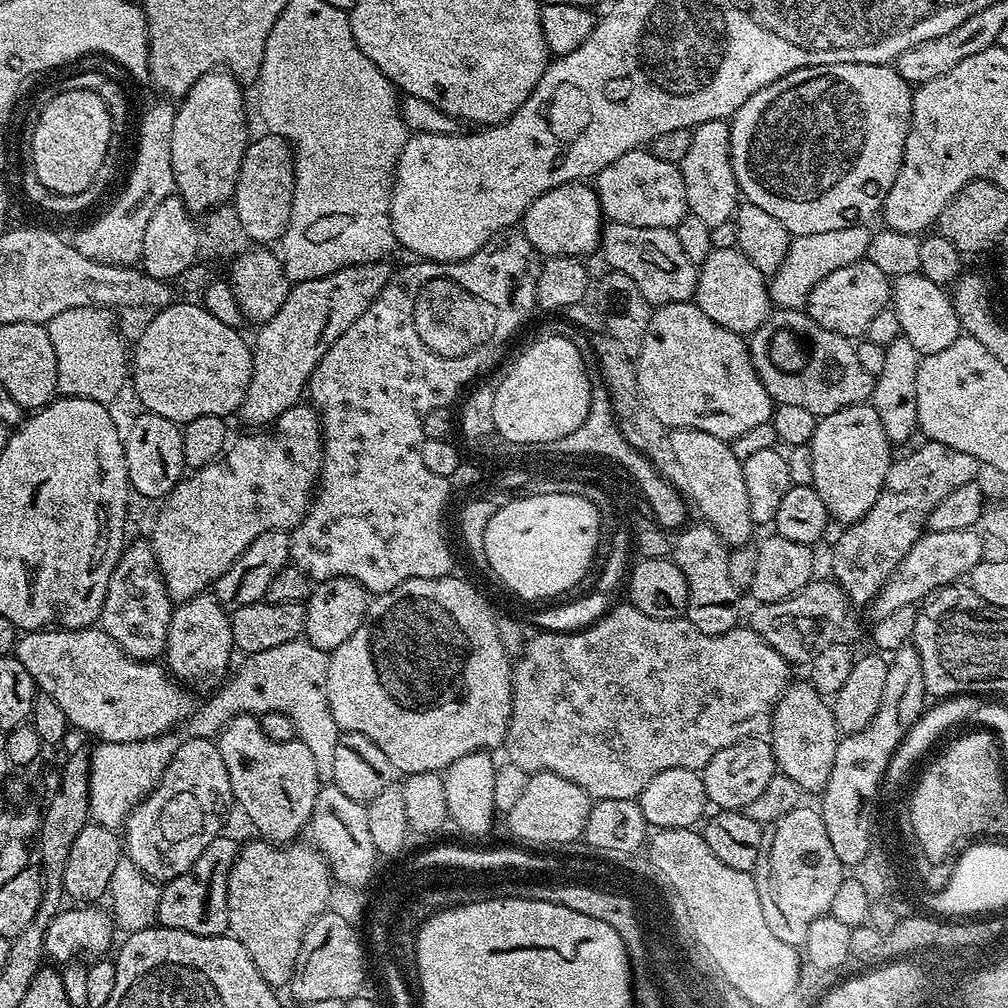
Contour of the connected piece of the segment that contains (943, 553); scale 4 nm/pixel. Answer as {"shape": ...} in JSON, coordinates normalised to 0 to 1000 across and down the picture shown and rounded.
{"shape":[[[959,524],[958,526],[938,526],[938,528],[918,527],[910,540],[905,543],[903,550],[891,562],[891,565],[875,581],[863,600],[866,616],[879,613],[891,601],[912,600],[920,596],[926,589],[932,588],[939,579],[947,579],[953,573],[959,572],[964,563],[977,555],[976,540],[972,537],[971,527]]]}

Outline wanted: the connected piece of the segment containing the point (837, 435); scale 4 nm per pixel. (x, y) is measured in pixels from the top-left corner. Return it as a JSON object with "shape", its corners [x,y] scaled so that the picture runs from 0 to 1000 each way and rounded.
{"shape":[[[862,399],[839,403],[839,407],[813,414],[805,441],[808,450],[806,483],[812,486],[812,494],[819,498],[822,513],[833,522],[851,518],[859,506],[867,502],[879,478],[879,466],[887,455],[887,444],[879,435],[879,427],[875,427],[871,407]]]}

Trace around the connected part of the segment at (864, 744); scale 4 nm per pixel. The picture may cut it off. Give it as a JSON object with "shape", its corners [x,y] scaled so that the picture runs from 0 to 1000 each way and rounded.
{"shape":[[[898,641],[884,648],[879,665],[879,681],[875,685],[875,696],[871,696],[871,708],[867,708],[867,716],[854,726],[840,727],[834,733],[831,744],[827,748],[827,760],[823,766],[821,779],[813,791],[812,805],[817,813],[819,827],[823,831],[823,839],[827,839],[827,847],[831,847],[833,856],[847,859],[862,840],[865,818],[861,816],[861,790],[866,789],[869,772],[877,755],[891,744],[895,732],[911,716],[911,712],[919,704],[919,688],[915,673],[915,653],[911,653],[908,641]]]}

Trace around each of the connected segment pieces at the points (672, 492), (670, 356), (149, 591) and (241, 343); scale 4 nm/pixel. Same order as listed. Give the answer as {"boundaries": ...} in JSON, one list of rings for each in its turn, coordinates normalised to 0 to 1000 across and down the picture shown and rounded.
{"boundaries":[[[[601,383],[591,385],[591,393],[585,391],[585,407],[581,411],[577,423],[573,423],[573,427],[562,431],[560,435],[563,438],[563,440],[567,440],[567,444],[575,444],[575,448],[603,448],[603,452],[611,452],[618,455],[619,460],[623,460],[623,463],[627,464],[627,468],[630,468],[635,480],[638,480],[639,488],[643,489],[647,502],[652,506],[652,516],[658,517],[656,524],[660,526],[668,526],[667,524],[675,526],[680,523],[681,517],[679,515],[683,512],[684,504],[680,493],[676,491],[669,481],[664,480],[656,472],[654,466],[646,458],[643,457],[643,459],[639,460],[642,454],[633,446],[629,446],[629,442],[625,442],[625,438],[621,438],[621,435],[611,418],[611,412],[607,406],[605,391],[601,387]]],[[[669,300],[668,302],[654,303],[648,309],[645,319],[641,323],[641,331],[637,335],[637,347],[635,352],[630,354],[630,358],[631,370],[633,371],[633,387],[645,407],[645,411],[649,411],[649,415],[653,415],[653,419],[657,419],[659,424],[664,427],[688,425],[688,427],[696,427],[700,431],[708,431],[708,435],[716,435],[725,438],[732,436],[736,431],[740,431],[742,427],[748,427],[748,423],[756,423],[765,418],[768,399],[764,395],[760,383],[756,383],[756,379],[748,367],[746,356],[742,350],[742,337],[733,329],[720,327],[720,323],[712,323],[712,319],[708,319],[708,315],[700,315],[700,312],[696,312],[696,308],[689,300]]],[[[146,535],[135,536],[132,540],[130,537],[119,549],[113,569],[109,569],[98,622],[109,629],[109,633],[113,633],[113,637],[117,637],[119,644],[129,653],[155,657],[163,650],[172,602],[173,596],[163,580],[150,539]]],[[[173,300],[154,311],[135,337],[135,350],[129,353],[129,381],[135,384],[135,393],[140,401],[138,404],[180,423],[201,413],[229,414],[229,409],[231,412],[242,398],[250,374],[247,338],[242,338],[235,326],[212,315],[205,306],[194,302]]]]}

